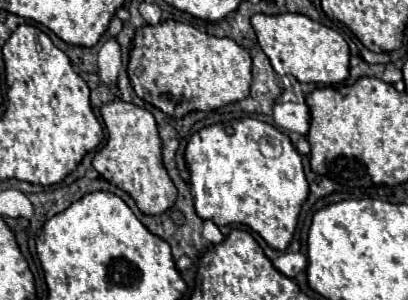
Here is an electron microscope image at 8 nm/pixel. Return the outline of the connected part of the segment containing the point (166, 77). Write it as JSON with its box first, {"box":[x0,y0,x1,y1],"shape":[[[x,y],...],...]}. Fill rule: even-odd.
{"box":[128,19,252,117],"shape":[[[168,19],[158,25],[144,25],[136,29],[134,39],[130,43],[128,77],[132,81],[136,95],[142,101],[158,107],[162,113],[170,117],[184,117],[190,111],[214,111],[228,103],[244,99],[250,91],[250,81],[252,81],[250,67],[252,67],[252,59],[248,51],[238,47],[232,39],[214,37],[194,29],[192,25]]]}

